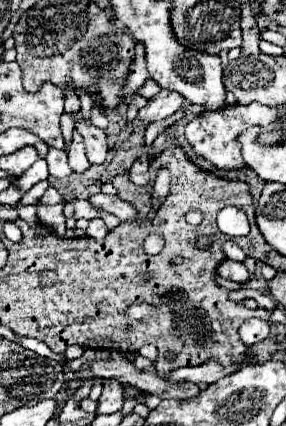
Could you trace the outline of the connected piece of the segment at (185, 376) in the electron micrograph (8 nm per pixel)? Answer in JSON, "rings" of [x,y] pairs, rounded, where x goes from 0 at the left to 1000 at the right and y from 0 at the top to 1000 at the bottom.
{"rings":[[[713,850],[699,859],[678,859],[678,864],[615,864],[608,873],[594,873],[587,883],[587,897],[678,897],[678,901],[748,901],[762,897],[769,887],[825,873],[832,859],[797,859],[797,864],[776,864],[769,854],[755,850]]]}

